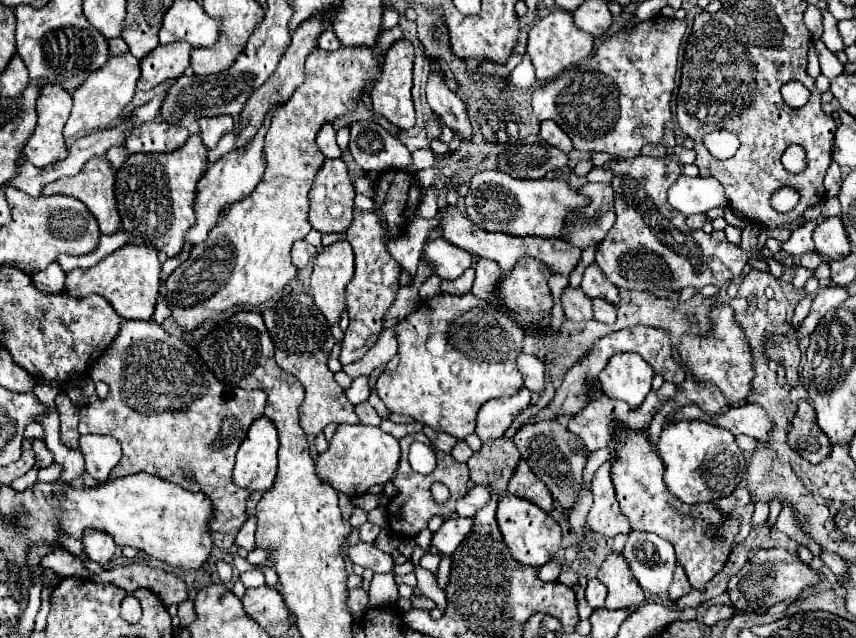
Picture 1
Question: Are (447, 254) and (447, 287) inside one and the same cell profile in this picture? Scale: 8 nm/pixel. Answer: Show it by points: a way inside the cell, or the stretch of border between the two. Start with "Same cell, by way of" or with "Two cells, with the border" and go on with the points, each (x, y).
Two cells, with the border (443, 280), (456, 279), (456, 277), (462, 275), (462, 273), (464, 273), (466, 269), (469, 269), (471, 266), (473, 266)

